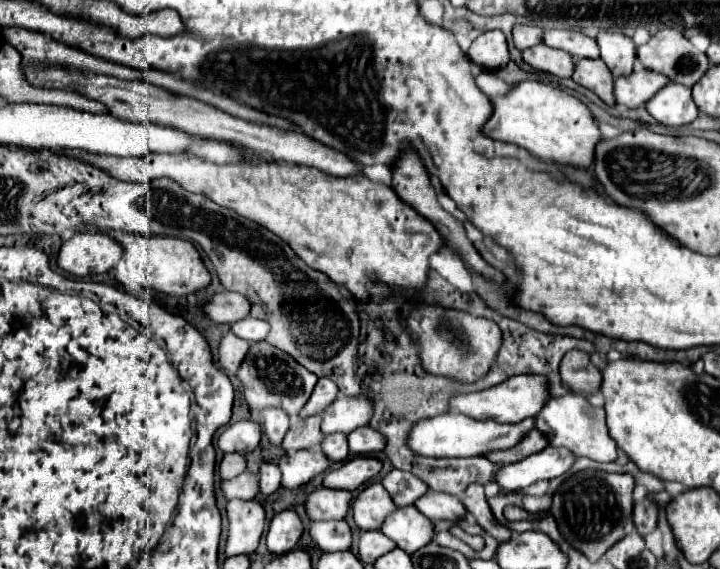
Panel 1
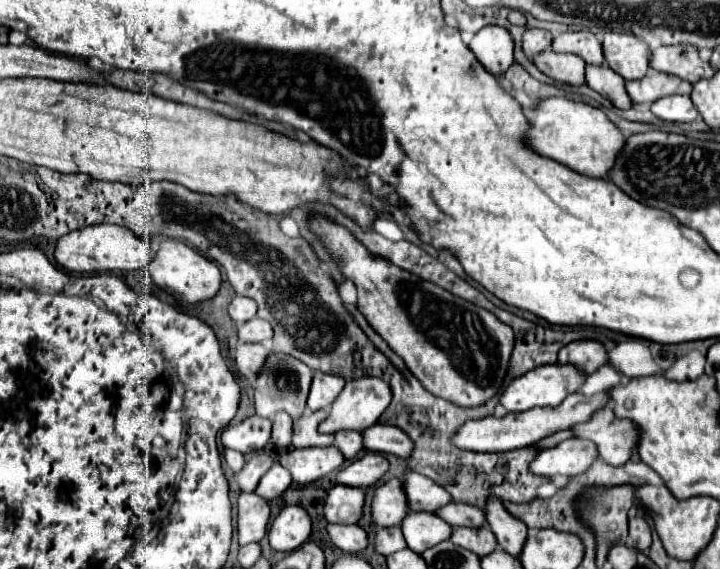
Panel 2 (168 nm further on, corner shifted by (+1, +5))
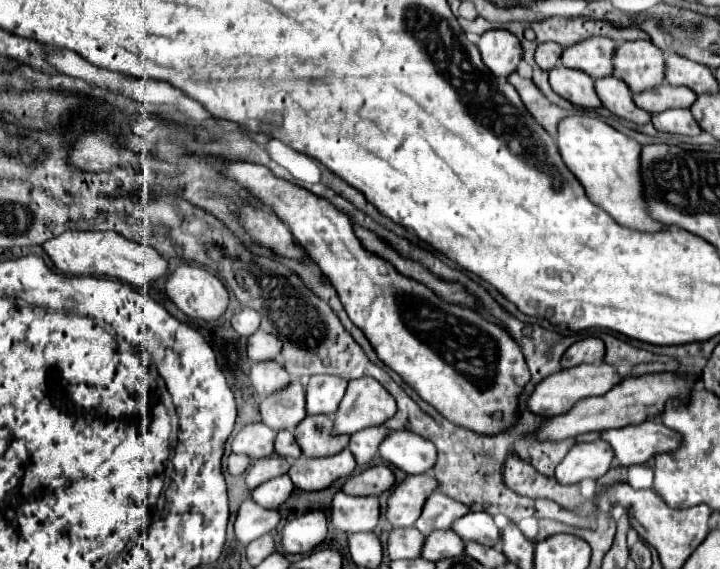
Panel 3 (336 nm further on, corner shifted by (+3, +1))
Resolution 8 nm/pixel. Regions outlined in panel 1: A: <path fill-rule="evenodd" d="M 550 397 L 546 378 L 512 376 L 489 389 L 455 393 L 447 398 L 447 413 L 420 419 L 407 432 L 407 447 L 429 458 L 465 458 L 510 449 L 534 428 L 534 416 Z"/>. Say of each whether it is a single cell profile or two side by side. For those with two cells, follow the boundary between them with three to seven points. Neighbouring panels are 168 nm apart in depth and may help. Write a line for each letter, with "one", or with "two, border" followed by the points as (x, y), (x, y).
A: two, border (449, 410), (500, 423), (533, 418)

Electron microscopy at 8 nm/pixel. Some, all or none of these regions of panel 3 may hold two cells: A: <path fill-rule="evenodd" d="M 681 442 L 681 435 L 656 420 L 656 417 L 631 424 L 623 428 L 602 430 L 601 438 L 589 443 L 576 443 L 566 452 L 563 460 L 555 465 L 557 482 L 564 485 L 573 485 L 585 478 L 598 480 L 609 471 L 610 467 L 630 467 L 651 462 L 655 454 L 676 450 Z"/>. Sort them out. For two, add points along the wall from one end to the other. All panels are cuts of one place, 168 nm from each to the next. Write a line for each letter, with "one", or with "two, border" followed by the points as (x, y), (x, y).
A: two, border (599, 439), (602, 439), (610, 446), (613, 454), (613, 465)

